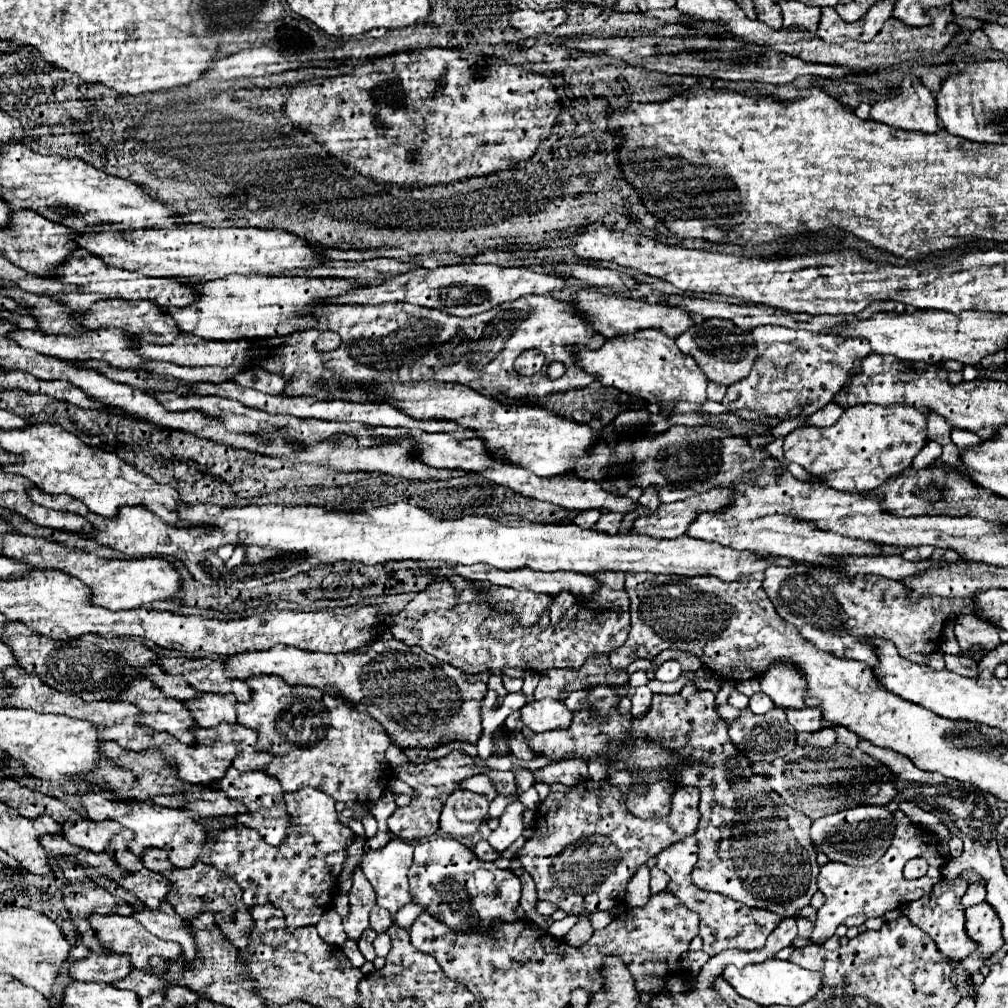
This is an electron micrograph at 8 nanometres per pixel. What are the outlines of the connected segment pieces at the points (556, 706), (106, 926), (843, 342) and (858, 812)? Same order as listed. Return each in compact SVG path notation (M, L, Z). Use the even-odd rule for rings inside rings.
M542 699L542 701L530 701L520 709L520 717L526 727L530 727L534 733L546 733L554 729L566 729L570 727L572 713L568 707L558 699Z
M90 915L90 923L94 927L94 931L98 933L98 939L104 947L108 947L110 951L116 951L116 953L126 953L130 955L132 959L132 965L136 969L150 969L150 963L148 959L150 957L162 957L162 959L178 959L182 955L182 947L178 947L178 943L174 941L164 941L164 939L158 939L156 935L150 935L134 917L122 917L122 915Z
M786 331L790 343L754 343L758 359L746 379L728 387L722 399L724 407L730 411L750 407L752 411L766 413L780 421L796 415L812 415L834 399L842 385L846 385L846 379L850 379L850 371L870 353L866 339L850 339L834 333Z
M866 805L866 807L854 807L854 809L838 811L834 815L826 815L822 819L814 821L810 835L812 835L812 843L814 843L816 851L826 853L834 861L842 861L848 865L874 865L890 847L890 841L894 835L894 821L892 821L890 811L886 811L882 807ZM860 823L872 825L872 837L844 837L846 827L856 829Z

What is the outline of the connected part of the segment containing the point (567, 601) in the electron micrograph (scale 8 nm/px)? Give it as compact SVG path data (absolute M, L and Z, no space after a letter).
M561 591L554 597L554 603L550 607L550 623L558 623L562 613L576 602L576 598L569 591Z

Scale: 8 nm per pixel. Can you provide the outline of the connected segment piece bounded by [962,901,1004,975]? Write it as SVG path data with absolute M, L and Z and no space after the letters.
M982 901L966 909L966 931L980 945L976 955L970 955L962 963L962 967L966 967L970 975L974 975L984 965L984 961L1004 945L1002 923L996 911L990 909L986 901Z

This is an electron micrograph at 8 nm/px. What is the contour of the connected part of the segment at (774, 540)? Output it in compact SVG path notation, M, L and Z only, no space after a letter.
M704 511L690 523L690 529L686 529L688 537L702 539L702 541L718 541L728 547L742 547L742 549L752 549L762 555L776 555L776 557L788 557L794 561L806 561L812 565L830 565L838 563L838 559L844 559L846 555L880 555L882 545L880 543L870 543L862 539L852 539L846 535L838 535L836 531L822 531L814 527L810 521L796 521L786 515L768 515L760 517L756 521L736 521L736 519L726 519L720 517L718 513Z

